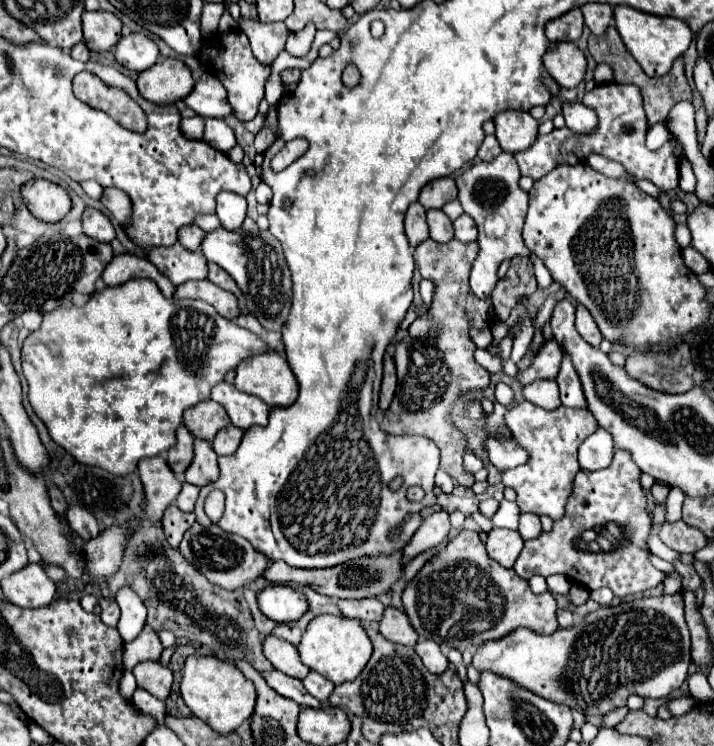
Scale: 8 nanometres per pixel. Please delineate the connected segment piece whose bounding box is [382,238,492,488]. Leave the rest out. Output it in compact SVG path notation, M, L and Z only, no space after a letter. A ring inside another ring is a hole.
M428 238L414 248L416 266L422 278L434 282L436 292L428 312L410 324L406 344L396 346L394 362L398 370L398 388L382 420L382 430L388 434L418 434L434 440L442 452L440 466L466 488L472 488L476 478L464 470L462 456L468 440L450 422L450 408L462 394L484 390L490 384L490 372L474 360L476 344L470 338L470 328L490 326L488 312L492 308L492 300L474 296L468 284L478 250L478 242L464 244L456 238L446 244L436 244Z

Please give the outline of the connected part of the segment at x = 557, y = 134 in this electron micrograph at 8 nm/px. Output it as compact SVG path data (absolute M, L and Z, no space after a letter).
M598 84L594 90L584 94L582 100L588 108L592 108L598 114L598 126L590 134L578 134L568 128L552 130L550 134L538 136L536 144L524 152L516 154L516 162L520 166L522 176L530 176L534 180L546 176L560 164L578 164L586 162L590 154L600 154L608 160L620 162L628 174L634 178L646 178L660 186L664 192L678 188L678 164L680 164L680 152L682 144L676 142L676 138L670 138L660 150L648 150L646 148L646 132L648 132L648 120L643 108L641 91L632 84Z

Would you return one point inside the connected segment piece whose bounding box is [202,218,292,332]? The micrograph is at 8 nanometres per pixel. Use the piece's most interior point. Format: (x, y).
(255, 260)

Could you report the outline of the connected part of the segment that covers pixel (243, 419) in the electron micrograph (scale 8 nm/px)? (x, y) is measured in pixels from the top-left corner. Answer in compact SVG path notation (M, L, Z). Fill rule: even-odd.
M218 382L212 388L212 400L222 404L234 426L246 430L250 426L264 426L268 422L268 404L264 400L240 392L228 382Z

